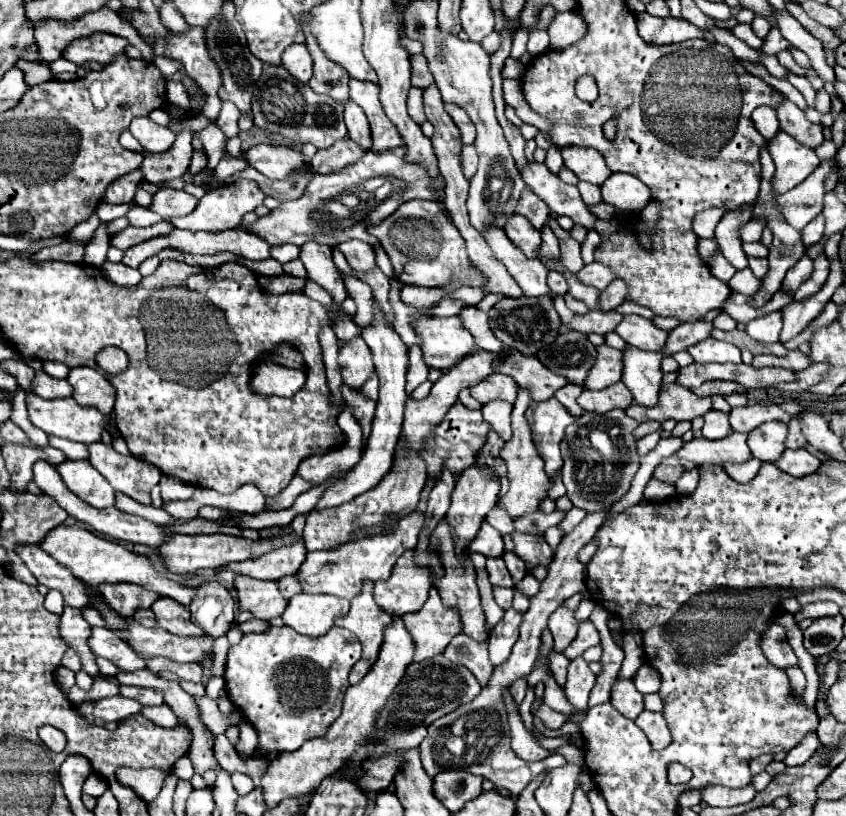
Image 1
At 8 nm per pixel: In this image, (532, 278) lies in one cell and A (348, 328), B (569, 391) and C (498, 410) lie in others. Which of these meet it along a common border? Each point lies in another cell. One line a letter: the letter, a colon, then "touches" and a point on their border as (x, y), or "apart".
A: apart
B: apart
C: apart

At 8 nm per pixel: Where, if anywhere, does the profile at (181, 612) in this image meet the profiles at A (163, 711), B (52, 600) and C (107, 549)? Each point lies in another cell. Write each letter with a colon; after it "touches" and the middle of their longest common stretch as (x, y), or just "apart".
A: apart
B: apart
C: touches (173, 600)

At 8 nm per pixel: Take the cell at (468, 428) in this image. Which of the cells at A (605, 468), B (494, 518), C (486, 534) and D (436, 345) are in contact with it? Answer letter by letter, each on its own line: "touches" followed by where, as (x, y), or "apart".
A: apart
B: apart
C: apart
D: apart

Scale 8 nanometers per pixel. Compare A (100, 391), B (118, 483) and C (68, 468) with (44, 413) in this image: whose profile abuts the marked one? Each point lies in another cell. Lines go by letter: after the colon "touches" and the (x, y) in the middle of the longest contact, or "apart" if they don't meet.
A: touches (89, 406)
B: touches (93, 442)
C: apart

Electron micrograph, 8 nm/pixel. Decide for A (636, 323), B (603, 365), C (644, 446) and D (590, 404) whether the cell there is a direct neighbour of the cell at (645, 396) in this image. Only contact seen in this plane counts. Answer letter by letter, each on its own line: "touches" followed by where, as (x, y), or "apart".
A: touches (643, 350)
B: touches (622, 364)
C: apart
D: touches (628, 389)

